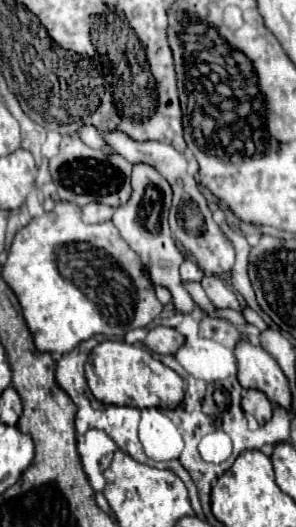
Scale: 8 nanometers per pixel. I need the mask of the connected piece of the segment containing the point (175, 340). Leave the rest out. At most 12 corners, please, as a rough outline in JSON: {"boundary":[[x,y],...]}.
{"boundary":[[170,327],[148,331],[144,345],[160,355],[174,355],[184,335]]}

